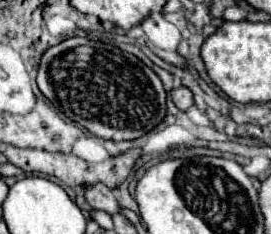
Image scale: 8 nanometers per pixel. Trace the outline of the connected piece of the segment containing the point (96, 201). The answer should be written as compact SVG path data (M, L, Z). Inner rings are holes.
M95 184L95 186L87 188L87 190L83 190L83 194L85 194L85 200L89 202L89 206L93 210L103 210L103 212L107 212L111 216L121 210L121 206L119 206L119 202L115 198L115 192L109 190L103 184Z

